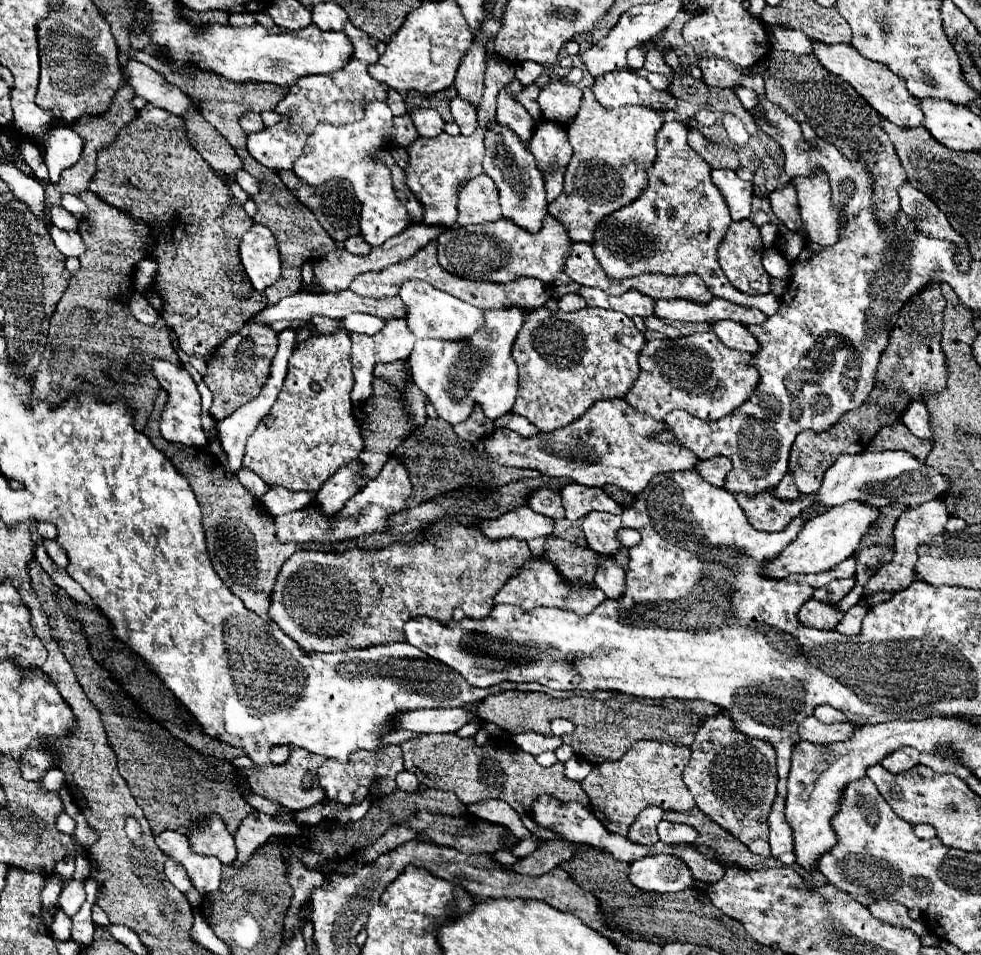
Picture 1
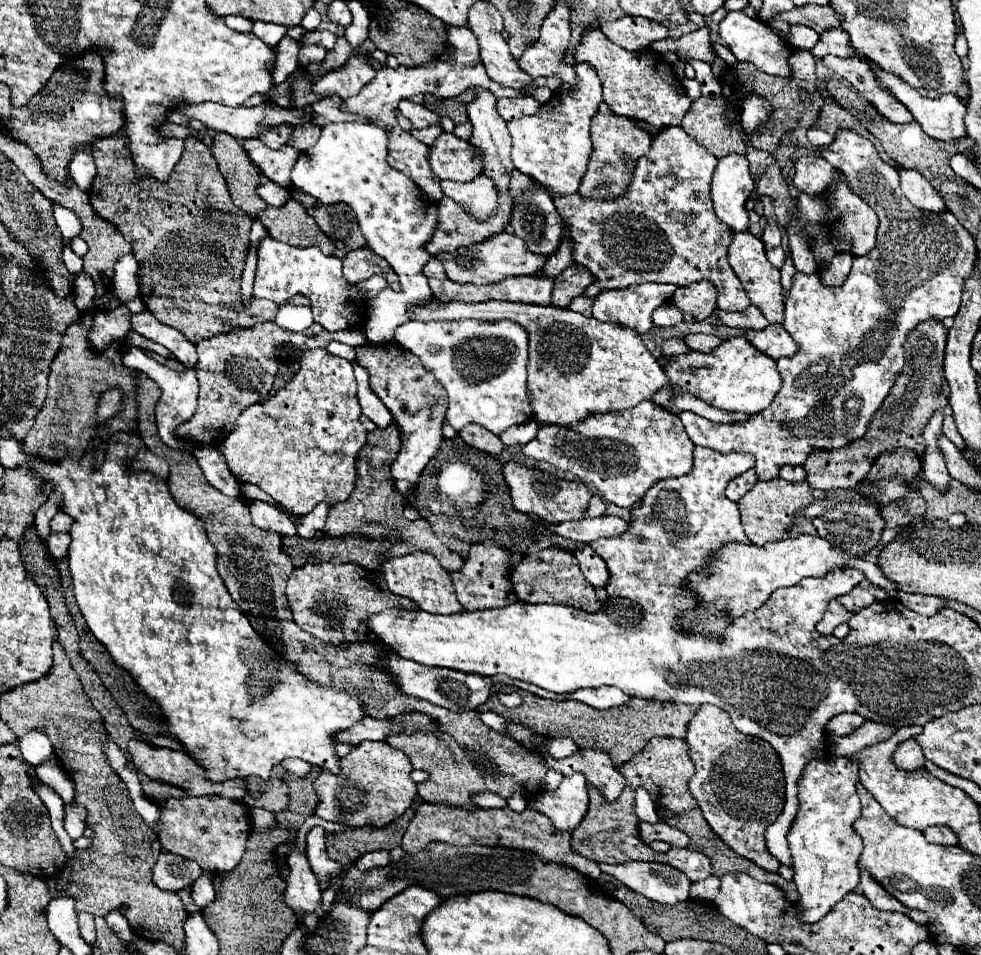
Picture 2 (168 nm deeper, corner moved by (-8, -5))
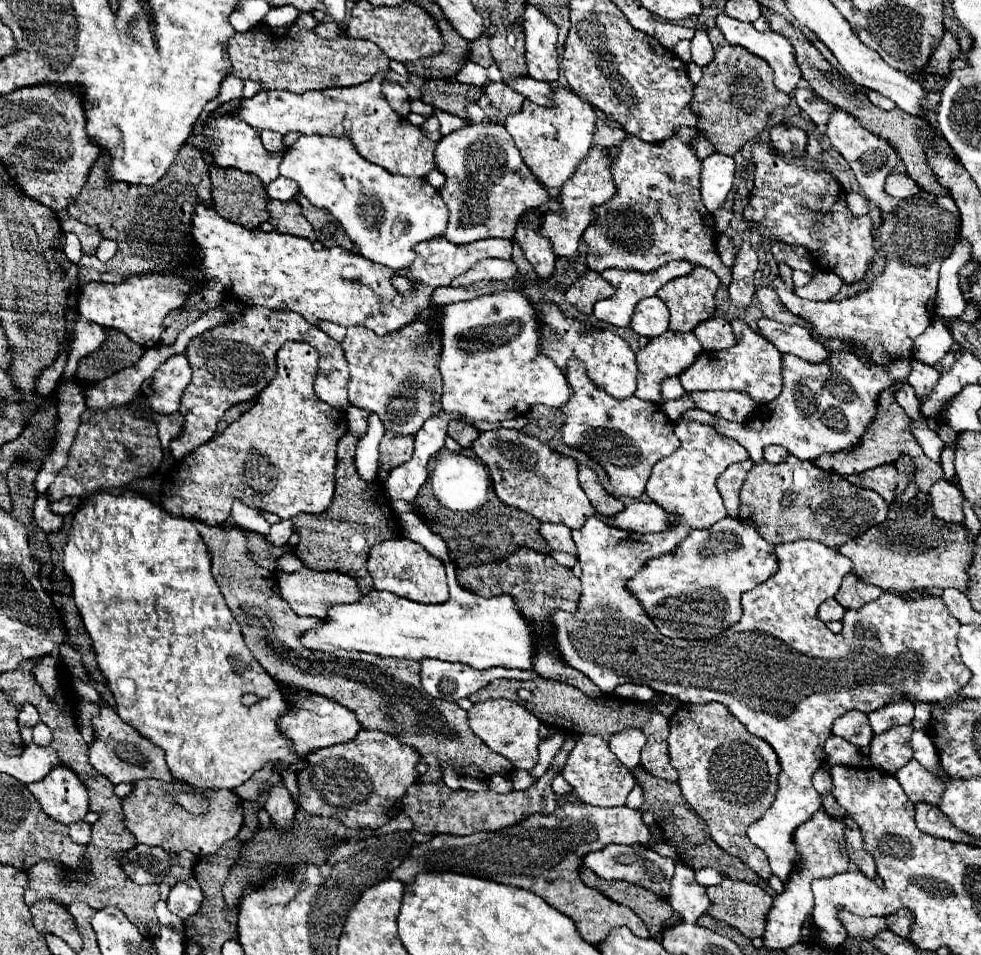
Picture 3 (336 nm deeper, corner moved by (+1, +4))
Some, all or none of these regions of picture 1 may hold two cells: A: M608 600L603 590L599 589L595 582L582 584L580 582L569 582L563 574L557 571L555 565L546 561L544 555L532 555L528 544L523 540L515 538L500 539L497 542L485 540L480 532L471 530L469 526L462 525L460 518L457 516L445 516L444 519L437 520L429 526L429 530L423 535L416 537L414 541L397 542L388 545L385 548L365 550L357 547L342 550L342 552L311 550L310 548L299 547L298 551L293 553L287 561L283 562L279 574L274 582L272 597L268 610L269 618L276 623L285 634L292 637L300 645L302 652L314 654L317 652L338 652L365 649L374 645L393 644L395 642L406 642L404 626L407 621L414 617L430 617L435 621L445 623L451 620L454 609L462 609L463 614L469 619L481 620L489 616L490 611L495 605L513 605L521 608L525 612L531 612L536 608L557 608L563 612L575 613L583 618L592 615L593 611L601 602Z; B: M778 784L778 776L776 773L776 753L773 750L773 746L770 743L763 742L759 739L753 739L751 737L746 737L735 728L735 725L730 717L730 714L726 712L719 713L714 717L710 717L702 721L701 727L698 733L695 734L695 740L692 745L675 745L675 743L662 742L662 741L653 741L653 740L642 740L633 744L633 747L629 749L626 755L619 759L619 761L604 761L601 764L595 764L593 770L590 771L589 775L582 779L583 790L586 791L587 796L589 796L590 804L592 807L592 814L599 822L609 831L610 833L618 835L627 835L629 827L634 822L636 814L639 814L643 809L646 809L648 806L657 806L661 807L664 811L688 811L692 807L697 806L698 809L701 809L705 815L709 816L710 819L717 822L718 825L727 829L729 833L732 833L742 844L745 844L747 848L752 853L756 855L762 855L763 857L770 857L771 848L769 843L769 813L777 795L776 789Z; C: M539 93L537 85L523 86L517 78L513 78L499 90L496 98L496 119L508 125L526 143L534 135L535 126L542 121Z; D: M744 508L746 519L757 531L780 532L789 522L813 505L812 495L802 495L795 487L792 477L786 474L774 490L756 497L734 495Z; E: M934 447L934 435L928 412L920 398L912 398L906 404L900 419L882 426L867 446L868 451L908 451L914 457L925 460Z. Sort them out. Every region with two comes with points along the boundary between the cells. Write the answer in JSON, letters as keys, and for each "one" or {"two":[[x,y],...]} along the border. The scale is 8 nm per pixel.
{"A":{"two":[[530,553],[491,597],[490,601],[494,605]]},"B":{"two":[[690,746],[690,757],[681,775],[696,805]]},"C":{"two":[[524,86],[515,97],[523,105],[535,125]]},"D":{"two":[[774,490],[774,495],[781,500],[792,500],[800,494]]},"E":{"two":[[901,417],[902,422],[915,435],[921,438],[929,437],[933,440]]}}

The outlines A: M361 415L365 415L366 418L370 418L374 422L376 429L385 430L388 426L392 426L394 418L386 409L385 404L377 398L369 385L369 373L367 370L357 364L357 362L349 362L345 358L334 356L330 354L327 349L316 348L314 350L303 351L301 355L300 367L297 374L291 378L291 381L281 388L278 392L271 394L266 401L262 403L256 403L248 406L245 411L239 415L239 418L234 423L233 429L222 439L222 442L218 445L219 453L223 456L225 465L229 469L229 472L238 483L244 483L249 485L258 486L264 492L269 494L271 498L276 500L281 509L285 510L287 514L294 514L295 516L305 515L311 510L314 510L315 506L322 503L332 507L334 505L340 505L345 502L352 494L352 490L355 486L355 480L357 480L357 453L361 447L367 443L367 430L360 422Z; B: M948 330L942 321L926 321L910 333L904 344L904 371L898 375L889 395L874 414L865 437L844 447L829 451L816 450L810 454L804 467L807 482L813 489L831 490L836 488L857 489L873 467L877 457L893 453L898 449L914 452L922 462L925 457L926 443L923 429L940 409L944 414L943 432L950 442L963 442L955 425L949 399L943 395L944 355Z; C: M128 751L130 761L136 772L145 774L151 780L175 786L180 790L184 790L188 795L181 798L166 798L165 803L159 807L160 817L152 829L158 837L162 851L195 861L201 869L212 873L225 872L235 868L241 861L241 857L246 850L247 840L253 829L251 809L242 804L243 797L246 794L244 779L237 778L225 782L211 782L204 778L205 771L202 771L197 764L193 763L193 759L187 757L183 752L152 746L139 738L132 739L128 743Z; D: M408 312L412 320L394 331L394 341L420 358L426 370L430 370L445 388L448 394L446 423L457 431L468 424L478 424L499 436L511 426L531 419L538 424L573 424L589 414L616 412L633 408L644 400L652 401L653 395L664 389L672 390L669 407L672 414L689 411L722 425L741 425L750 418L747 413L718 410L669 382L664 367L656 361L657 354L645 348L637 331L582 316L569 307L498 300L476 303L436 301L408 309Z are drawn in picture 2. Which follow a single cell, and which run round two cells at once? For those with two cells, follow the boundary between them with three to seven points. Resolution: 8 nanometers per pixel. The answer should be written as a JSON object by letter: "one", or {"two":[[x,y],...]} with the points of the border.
{"A":{"two":[[352,362],[353,375],[357,387],[356,398],[362,414]]},"B":"one","C":{"two":[[188,795],[218,794],[241,801]]},"D":{"two":[[412,319],[507,318],[516,321],[527,334],[525,369],[534,418]]}}

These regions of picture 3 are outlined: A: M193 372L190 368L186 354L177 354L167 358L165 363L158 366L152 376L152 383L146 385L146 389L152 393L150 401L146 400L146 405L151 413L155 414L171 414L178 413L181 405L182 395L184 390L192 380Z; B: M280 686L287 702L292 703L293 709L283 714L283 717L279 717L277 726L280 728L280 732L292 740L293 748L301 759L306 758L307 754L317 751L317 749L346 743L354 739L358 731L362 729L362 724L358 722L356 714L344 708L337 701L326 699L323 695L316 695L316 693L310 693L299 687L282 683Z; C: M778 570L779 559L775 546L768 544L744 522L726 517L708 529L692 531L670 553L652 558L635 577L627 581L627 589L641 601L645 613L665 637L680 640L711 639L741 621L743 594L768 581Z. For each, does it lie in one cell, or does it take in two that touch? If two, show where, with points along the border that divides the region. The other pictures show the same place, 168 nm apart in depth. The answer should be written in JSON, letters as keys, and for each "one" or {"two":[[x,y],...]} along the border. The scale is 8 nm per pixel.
{"A":"one","B":"one","C":"one"}

